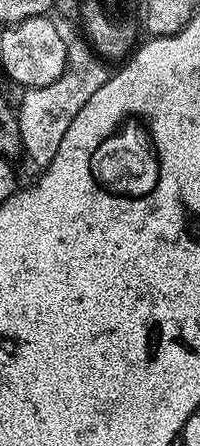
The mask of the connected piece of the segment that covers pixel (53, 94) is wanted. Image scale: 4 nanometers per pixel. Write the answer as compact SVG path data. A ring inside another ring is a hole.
M78 38L76 42L74 40L68 42L67 68L58 80L53 82L53 84L29 87L23 91L24 96L20 102L20 106L18 102L16 108L17 118L19 120L19 131L22 134L25 155L38 165L38 168L48 166L52 162L54 156L57 155L58 146L62 142L62 137L66 136L66 131L70 128L70 124L74 122L75 116L78 116L78 113L86 106L90 97L94 96L94 93L98 92L99 88L102 88L102 85L109 76L110 70L104 60L93 53L87 41Z

